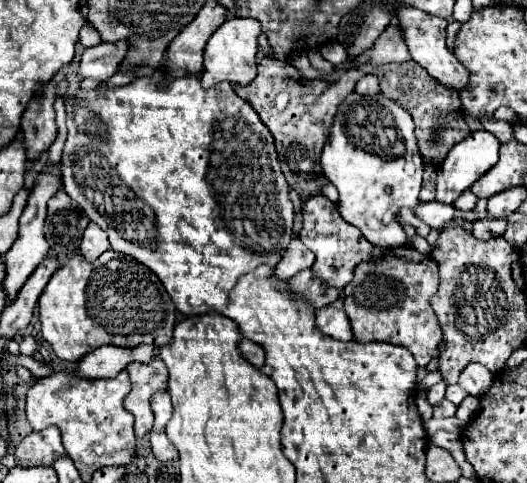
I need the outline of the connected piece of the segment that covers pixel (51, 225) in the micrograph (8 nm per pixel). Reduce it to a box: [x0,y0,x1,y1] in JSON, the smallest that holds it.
[45,189,89,255]

